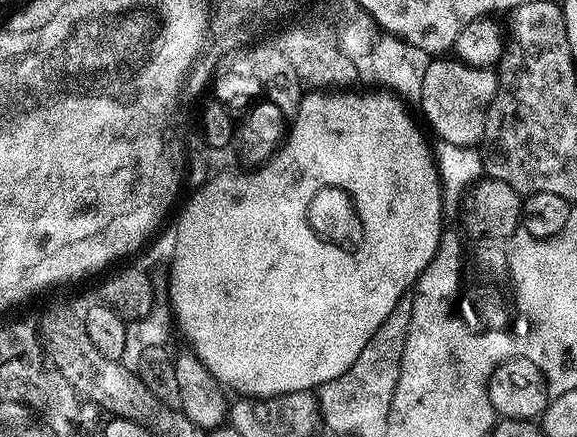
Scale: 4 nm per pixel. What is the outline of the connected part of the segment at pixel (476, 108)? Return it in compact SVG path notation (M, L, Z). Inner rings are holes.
M431 58L420 86L417 106L422 106L426 123L446 142L447 148L477 148L486 130L486 111L497 94L499 85L493 70L469 67L453 58Z

